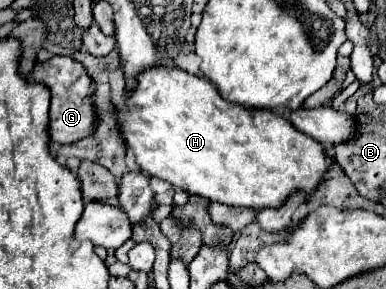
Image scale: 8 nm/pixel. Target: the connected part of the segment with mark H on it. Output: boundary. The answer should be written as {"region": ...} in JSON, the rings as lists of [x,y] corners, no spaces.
{"region":[[[156,67],[140,73],[138,89],[126,97],[126,113],[118,113],[122,137],[132,147],[136,165],[144,173],[168,181],[186,193],[224,205],[248,207],[254,211],[270,207],[278,209],[296,191],[312,195],[318,185],[326,181],[326,173],[330,169],[328,153],[320,143],[336,145],[354,137],[354,115],[346,111],[334,111],[332,107],[296,109],[292,111],[290,121],[270,109],[244,109],[232,105],[220,97],[218,89],[208,79],[190,75],[176,67]]]}

